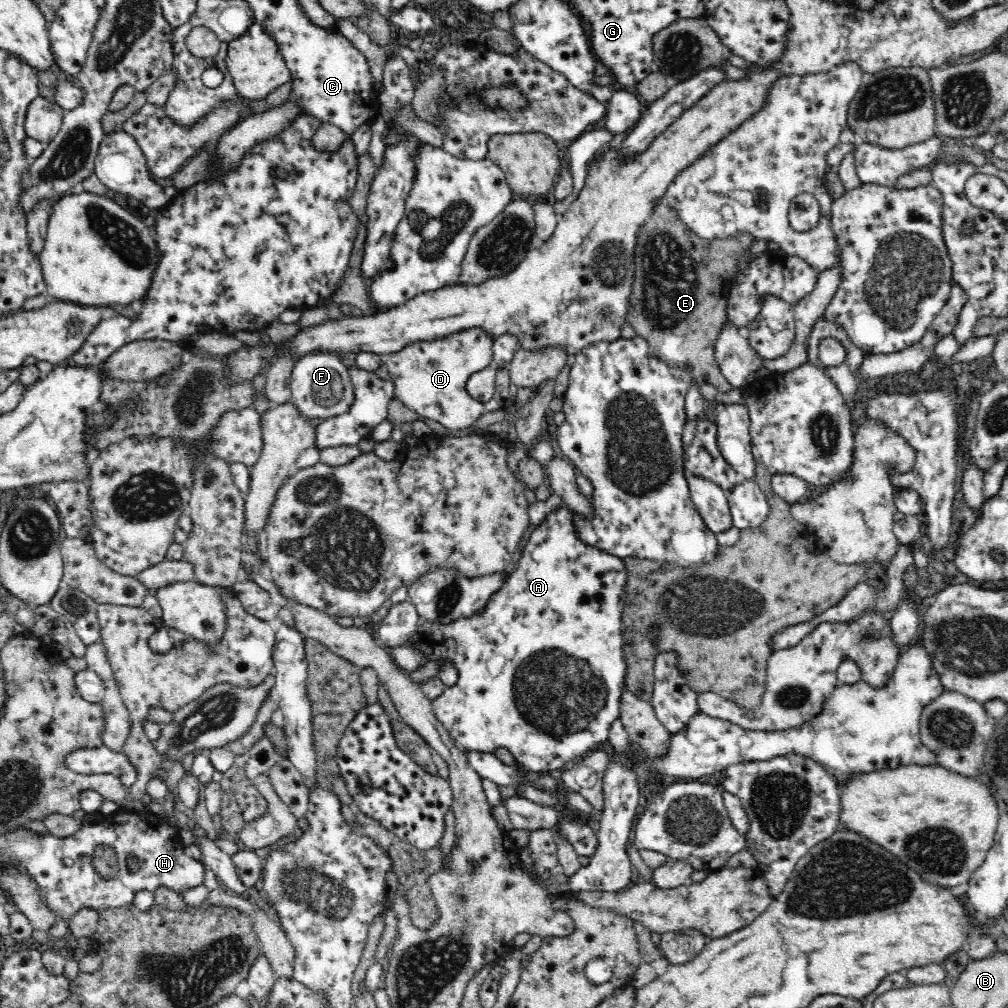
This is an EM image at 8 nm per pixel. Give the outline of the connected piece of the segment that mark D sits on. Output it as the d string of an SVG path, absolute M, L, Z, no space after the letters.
M468 328L436 338L418 340L398 352L380 355L388 367L390 380L394 381L395 398L421 416L422 420L434 420L446 428L462 430L471 426L489 412L507 408L510 394L510 370L498 368L494 396L488 402L476 401L468 394L466 382L472 374L494 365L493 340L486 330Z

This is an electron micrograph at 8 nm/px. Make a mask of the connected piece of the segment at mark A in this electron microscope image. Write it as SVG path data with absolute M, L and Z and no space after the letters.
M557 505L556 509L546 520L536 525L531 532L527 544L520 552L518 566L512 574L505 580L503 585L496 591L482 610L474 613L470 618L459 618L450 624L428 623L420 620L419 630L413 636L414 648L420 648L428 656L428 662L422 668L416 670L411 675L411 679L416 684L424 678L430 678L438 673L439 664L442 661L450 660L458 671L458 678L454 686L444 688L444 692L431 700L432 709L438 718L438 721L444 726L444 729L450 733L450 737L455 744L464 752L482 752L483 754L495 754L499 748L504 748L520 765L518 772L537 772L539 774L548 774L550 770L556 770L564 767L567 762L574 761L584 757L590 752L596 750L609 738L610 728L616 720L621 720L620 715L621 696L626 689L625 682L627 675L627 664L623 651L623 624L622 613L627 594L625 591L628 582L627 566L623 558L608 554L601 548L589 546L575 531L574 514L565 506Z

